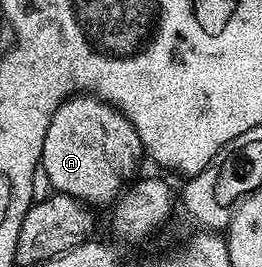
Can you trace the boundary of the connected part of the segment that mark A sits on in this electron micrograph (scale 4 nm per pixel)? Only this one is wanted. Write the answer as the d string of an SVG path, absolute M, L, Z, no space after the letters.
M78 93L55 109L51 125L47 125L47 137L43 137L39 167L53 182L54 192L70 195L88 205L112 204L138 174L141 159L139 133L124 113L95 95Z

